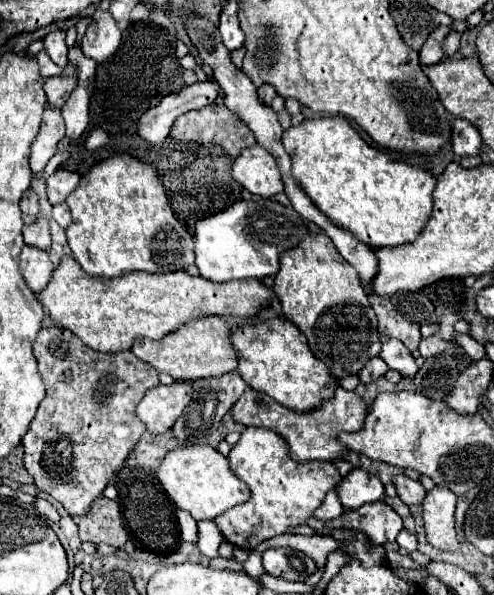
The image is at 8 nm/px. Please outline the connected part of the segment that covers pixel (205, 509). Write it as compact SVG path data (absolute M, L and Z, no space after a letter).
M209 444L181 446L167 452L157 470L157 480L175 502L175 506L189 512L195 520L213 520L225 510L243 504L249 498L247 484L231 472L229 460Z

